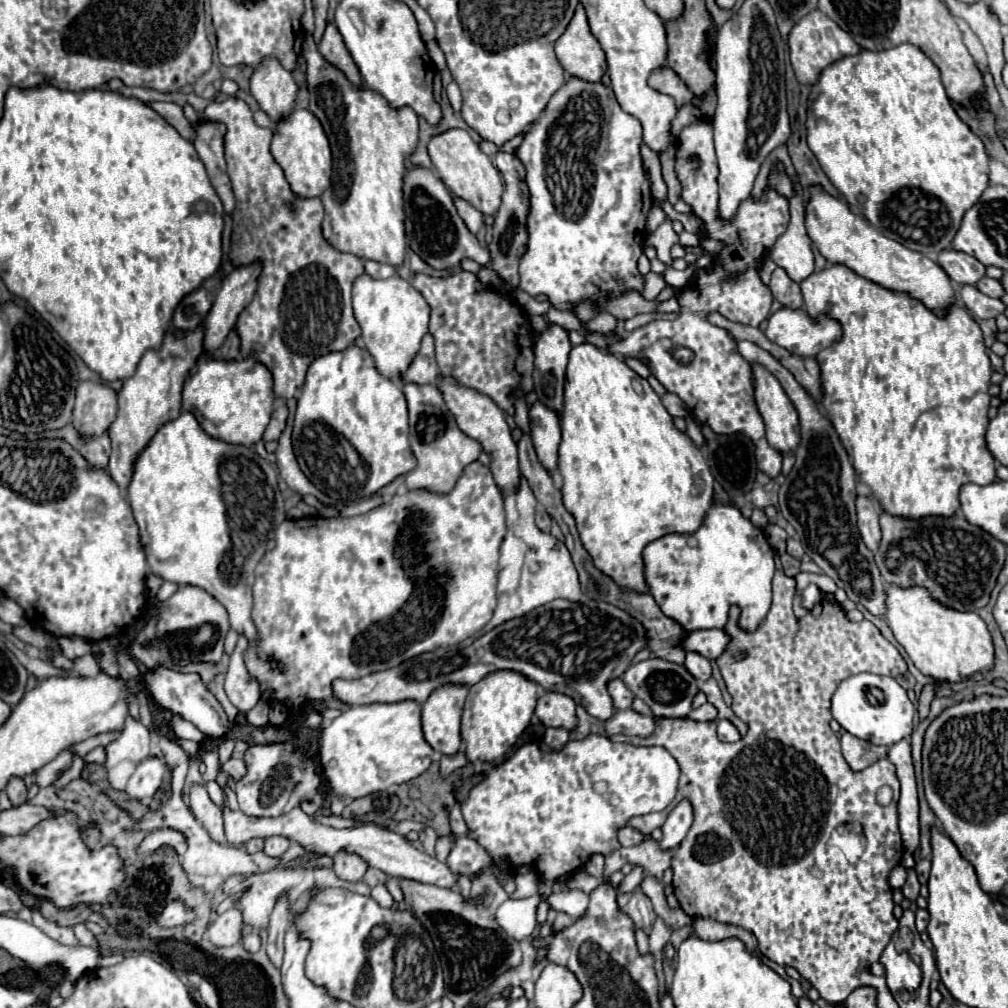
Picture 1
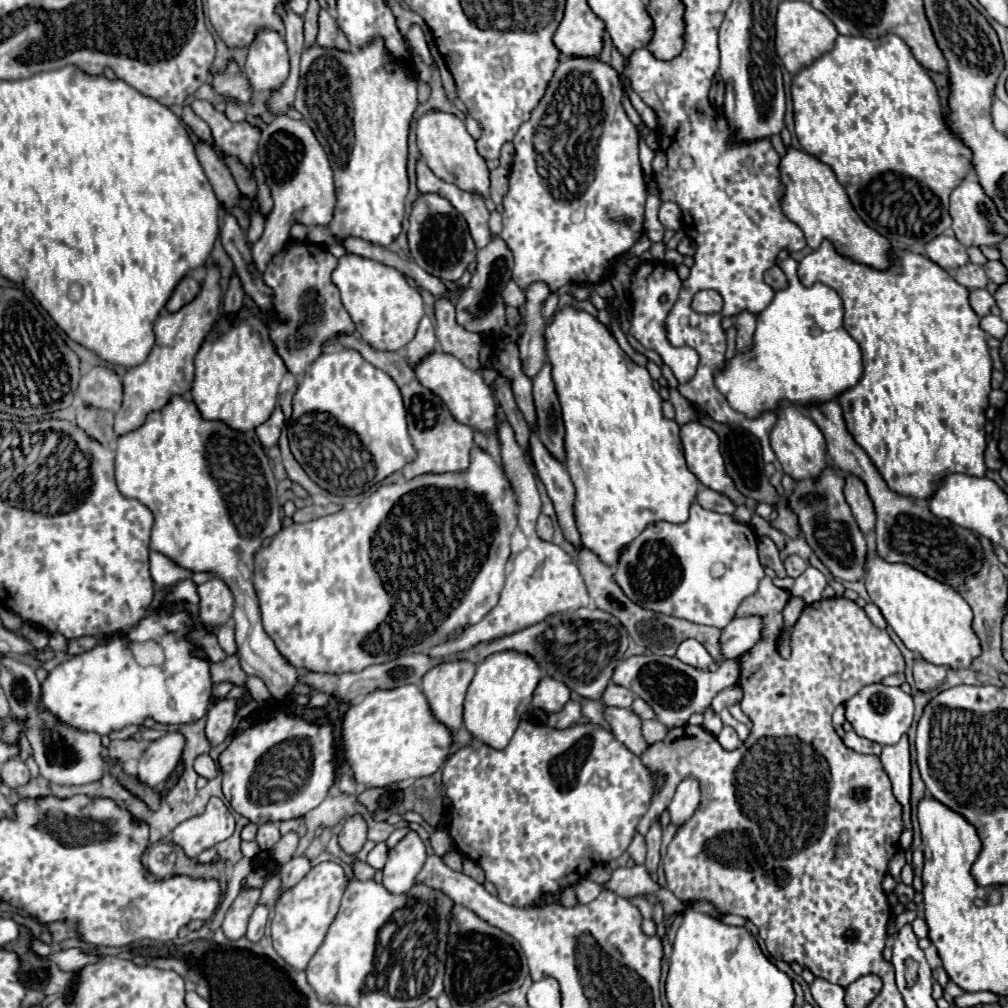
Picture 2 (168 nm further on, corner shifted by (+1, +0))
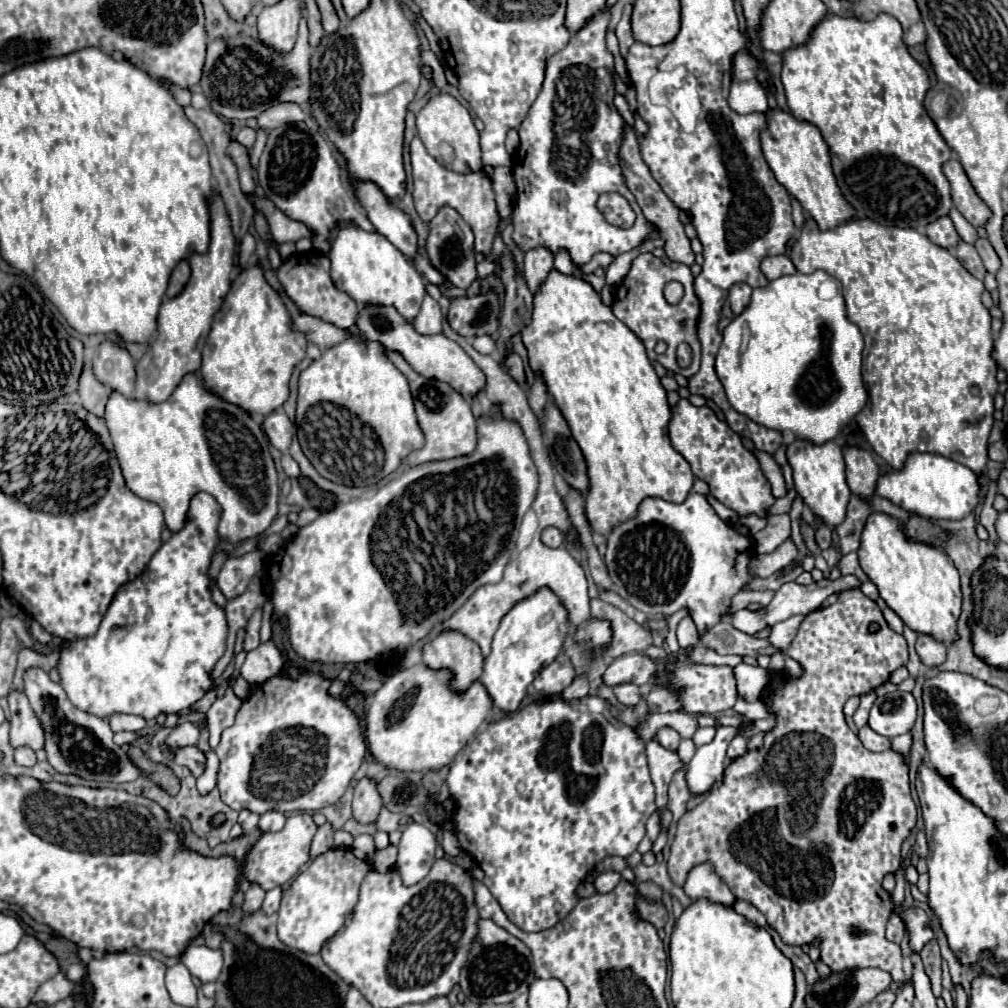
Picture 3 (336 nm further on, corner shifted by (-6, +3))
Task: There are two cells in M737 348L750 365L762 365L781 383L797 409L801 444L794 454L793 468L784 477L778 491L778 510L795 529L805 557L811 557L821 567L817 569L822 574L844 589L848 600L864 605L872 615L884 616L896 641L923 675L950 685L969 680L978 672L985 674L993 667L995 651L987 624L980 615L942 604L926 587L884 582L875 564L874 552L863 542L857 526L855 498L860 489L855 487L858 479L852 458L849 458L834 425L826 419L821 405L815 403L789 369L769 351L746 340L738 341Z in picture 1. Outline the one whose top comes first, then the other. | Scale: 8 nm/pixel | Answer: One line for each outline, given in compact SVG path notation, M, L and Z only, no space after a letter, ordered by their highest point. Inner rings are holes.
M746 340L738 341L737 348L750 365L762 365L781 383L797 409L801 444L794 454L793 468L784 477L778 491L778 510L795 529L805 557L811 557L821 567L817 569L822 574L844 589L848 600L864 605L872 615L884 616L886 582L875 564L874 552L865 545L859 533L855 506L855 498L860 492L855 487L855 481L858 485L857 474L834 425L826 419L821 405L815 403L789 369L783 367L769 351Z
M886 582L885 615L887 625L896 641L905 649L910 660L919 671L930 678L945 681L947 685L969 680L973 674L985 674L994 664L994 645L987 624L975 611L957 611L938 601L926 587L920 585L901 586Z

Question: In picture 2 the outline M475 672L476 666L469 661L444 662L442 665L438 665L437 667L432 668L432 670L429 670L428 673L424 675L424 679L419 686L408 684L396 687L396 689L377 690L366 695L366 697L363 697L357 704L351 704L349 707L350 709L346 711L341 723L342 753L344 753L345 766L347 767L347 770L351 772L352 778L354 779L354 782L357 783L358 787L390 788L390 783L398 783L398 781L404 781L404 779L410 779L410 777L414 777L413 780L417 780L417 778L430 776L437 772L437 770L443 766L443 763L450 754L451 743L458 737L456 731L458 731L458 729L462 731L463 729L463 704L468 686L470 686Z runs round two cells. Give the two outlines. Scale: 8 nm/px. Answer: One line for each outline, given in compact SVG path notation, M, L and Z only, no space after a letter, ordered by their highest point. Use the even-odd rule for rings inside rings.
M449 661L429 670L424 675L423 681L419 685L422 693L427 699L427 703L432 710L435 721L451 731L454 738L458 737L458 729L463 729L463 704L468 690L468 686L475 675L476 666L469 661Z
M418 685L377 690L349 708L341 723L342 753L360 788L390 788L390 783L433 775L450 754L455 738L445 725L435 721Z

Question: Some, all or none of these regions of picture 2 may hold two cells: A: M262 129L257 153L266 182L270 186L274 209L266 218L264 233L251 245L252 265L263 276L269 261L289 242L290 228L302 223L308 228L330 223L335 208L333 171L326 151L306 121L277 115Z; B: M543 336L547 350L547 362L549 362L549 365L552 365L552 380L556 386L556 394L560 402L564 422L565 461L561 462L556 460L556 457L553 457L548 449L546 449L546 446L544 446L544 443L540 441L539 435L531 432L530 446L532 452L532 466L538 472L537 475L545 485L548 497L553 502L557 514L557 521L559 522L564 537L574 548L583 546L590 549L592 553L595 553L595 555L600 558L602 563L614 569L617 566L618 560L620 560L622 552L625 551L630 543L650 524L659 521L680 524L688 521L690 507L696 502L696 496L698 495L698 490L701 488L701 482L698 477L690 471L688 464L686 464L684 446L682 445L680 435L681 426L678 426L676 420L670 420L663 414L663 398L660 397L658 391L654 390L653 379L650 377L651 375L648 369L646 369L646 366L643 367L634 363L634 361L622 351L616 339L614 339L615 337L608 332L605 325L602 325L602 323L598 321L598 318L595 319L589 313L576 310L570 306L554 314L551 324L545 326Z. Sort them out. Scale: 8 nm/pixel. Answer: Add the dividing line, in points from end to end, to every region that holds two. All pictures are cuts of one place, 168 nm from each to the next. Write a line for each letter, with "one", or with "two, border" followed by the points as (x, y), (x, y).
A: one
B: two, border (563, 462), (574, 489), (572, 512), (574, 514), (574, 524), (582, 545)

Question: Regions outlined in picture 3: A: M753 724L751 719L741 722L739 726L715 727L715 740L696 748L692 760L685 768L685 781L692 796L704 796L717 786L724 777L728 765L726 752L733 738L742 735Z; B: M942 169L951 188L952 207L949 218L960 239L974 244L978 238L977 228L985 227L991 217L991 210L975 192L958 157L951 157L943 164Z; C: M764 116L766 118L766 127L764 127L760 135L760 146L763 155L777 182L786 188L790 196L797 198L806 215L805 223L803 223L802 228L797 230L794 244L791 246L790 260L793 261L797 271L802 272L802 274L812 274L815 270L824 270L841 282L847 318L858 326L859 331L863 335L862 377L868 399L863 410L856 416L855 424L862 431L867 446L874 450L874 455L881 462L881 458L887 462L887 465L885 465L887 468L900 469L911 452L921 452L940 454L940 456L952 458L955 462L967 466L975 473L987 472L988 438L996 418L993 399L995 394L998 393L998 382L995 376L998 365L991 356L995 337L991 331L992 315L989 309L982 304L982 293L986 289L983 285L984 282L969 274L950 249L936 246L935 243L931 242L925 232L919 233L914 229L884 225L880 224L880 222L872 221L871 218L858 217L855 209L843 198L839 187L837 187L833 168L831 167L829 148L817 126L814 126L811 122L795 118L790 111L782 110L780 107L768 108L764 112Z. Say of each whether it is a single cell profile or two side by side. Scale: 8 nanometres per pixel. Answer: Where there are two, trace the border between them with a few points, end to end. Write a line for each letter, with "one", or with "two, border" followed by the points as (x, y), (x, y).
A: one
B: two, border (952, 207), (964, 217), (976, 229)
C: two, border (857, 216), (829, 229), (821, 229), (810, 216), (806, 217)

